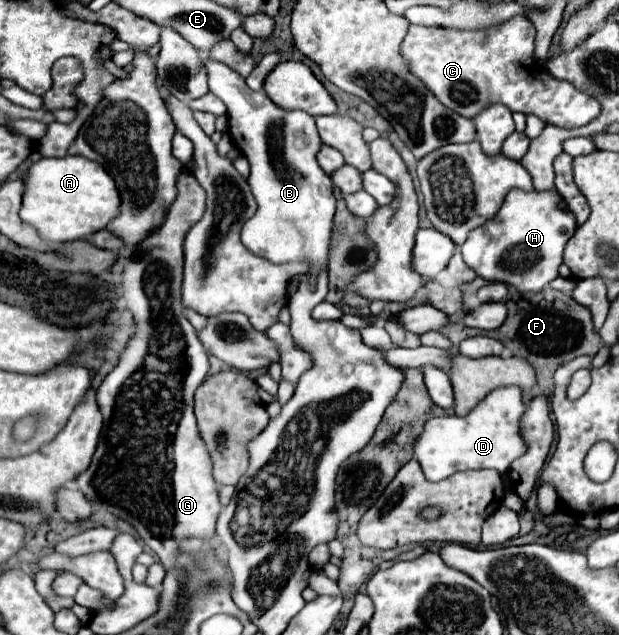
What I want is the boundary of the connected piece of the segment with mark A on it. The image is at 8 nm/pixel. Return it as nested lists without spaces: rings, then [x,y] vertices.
[[[64,156],[64,158],[42,158],[32,164],[24,178],[24,208],[20,208],[20,218],[32,224],[38,234],[52,244],[66,244],[74,240],[86,240],[88,236],[104,230],[110,218],[120,214],[120,192],[112,182],[112,176],[100,166],[100,162],[88,160],[84,156]]]

